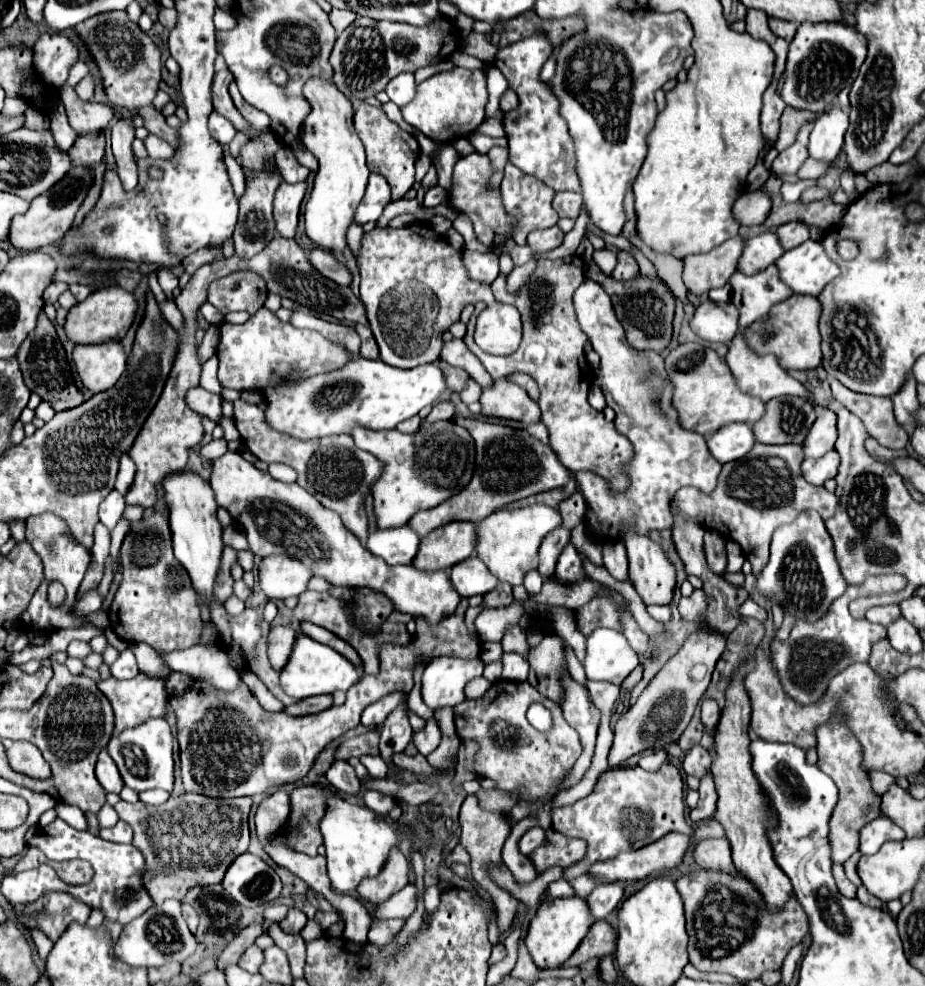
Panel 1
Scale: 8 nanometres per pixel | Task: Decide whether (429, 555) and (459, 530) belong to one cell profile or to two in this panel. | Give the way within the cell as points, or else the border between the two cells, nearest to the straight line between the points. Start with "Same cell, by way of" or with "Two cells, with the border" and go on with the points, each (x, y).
Same cell, by way of (448, 546)

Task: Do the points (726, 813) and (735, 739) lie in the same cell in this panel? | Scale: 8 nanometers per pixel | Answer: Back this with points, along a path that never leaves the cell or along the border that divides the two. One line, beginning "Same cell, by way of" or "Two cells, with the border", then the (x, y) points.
Same cell, by way of (731, 776)

